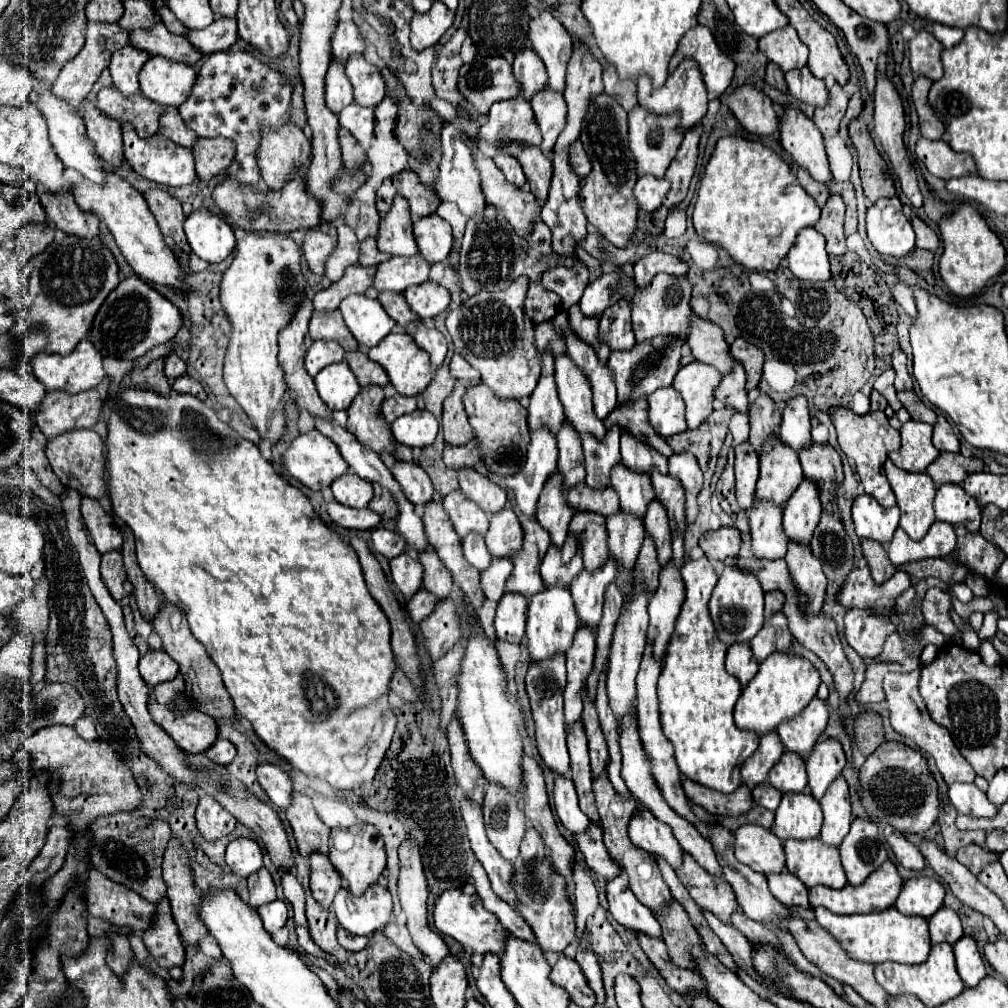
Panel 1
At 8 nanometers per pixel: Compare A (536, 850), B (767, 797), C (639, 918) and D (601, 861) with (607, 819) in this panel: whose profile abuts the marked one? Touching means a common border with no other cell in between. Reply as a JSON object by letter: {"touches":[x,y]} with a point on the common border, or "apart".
{"A":"apart","B":"apart","C":{"touches":[635,896]},"D":{"touches":[608,851]}}

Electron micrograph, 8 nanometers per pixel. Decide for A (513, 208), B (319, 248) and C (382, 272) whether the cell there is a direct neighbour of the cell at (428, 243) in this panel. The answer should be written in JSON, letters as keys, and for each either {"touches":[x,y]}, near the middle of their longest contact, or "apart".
{"A":"apart","B":"apart","C":{"touches":[424,259]}}

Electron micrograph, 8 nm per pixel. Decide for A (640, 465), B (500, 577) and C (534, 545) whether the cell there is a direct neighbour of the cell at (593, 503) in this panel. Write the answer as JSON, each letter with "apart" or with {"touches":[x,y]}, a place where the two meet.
{"A":"apart","B":"apart","C":"apart"}

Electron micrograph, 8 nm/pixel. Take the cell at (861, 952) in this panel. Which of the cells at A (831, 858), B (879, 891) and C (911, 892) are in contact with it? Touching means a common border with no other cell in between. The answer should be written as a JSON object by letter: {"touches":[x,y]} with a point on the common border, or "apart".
{"A":"apart","B":{"touches":[851,914]},"C":{"touches":[909,914]}}

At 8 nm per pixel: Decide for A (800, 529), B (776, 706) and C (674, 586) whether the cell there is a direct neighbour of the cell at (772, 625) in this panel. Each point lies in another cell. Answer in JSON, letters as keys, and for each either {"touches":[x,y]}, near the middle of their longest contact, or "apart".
{"A":"apart","B":{"touches":[775,652]},"C":"apart"}

